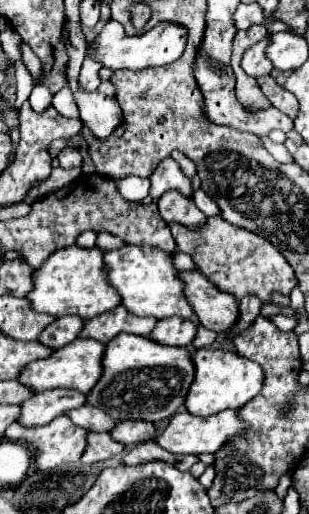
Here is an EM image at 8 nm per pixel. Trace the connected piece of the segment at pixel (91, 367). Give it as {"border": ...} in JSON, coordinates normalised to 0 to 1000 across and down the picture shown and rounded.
{"border":[[[246,660],[227,671],[188,679],[175,691],[162,691],[155,698],[129,698],[97,706],[71,730],[65,741],[91,753],[104,753],[110,761],[155,761],[155,757],[188,757],[188,753],[214,753],[214,757],[252,757],[265,765],[285,765],[291,757],[304,757],[304,749],[317,745],[324,730],[330,730],[330,695],[337,695],[343,671],[317,667],[304,660]]]}

